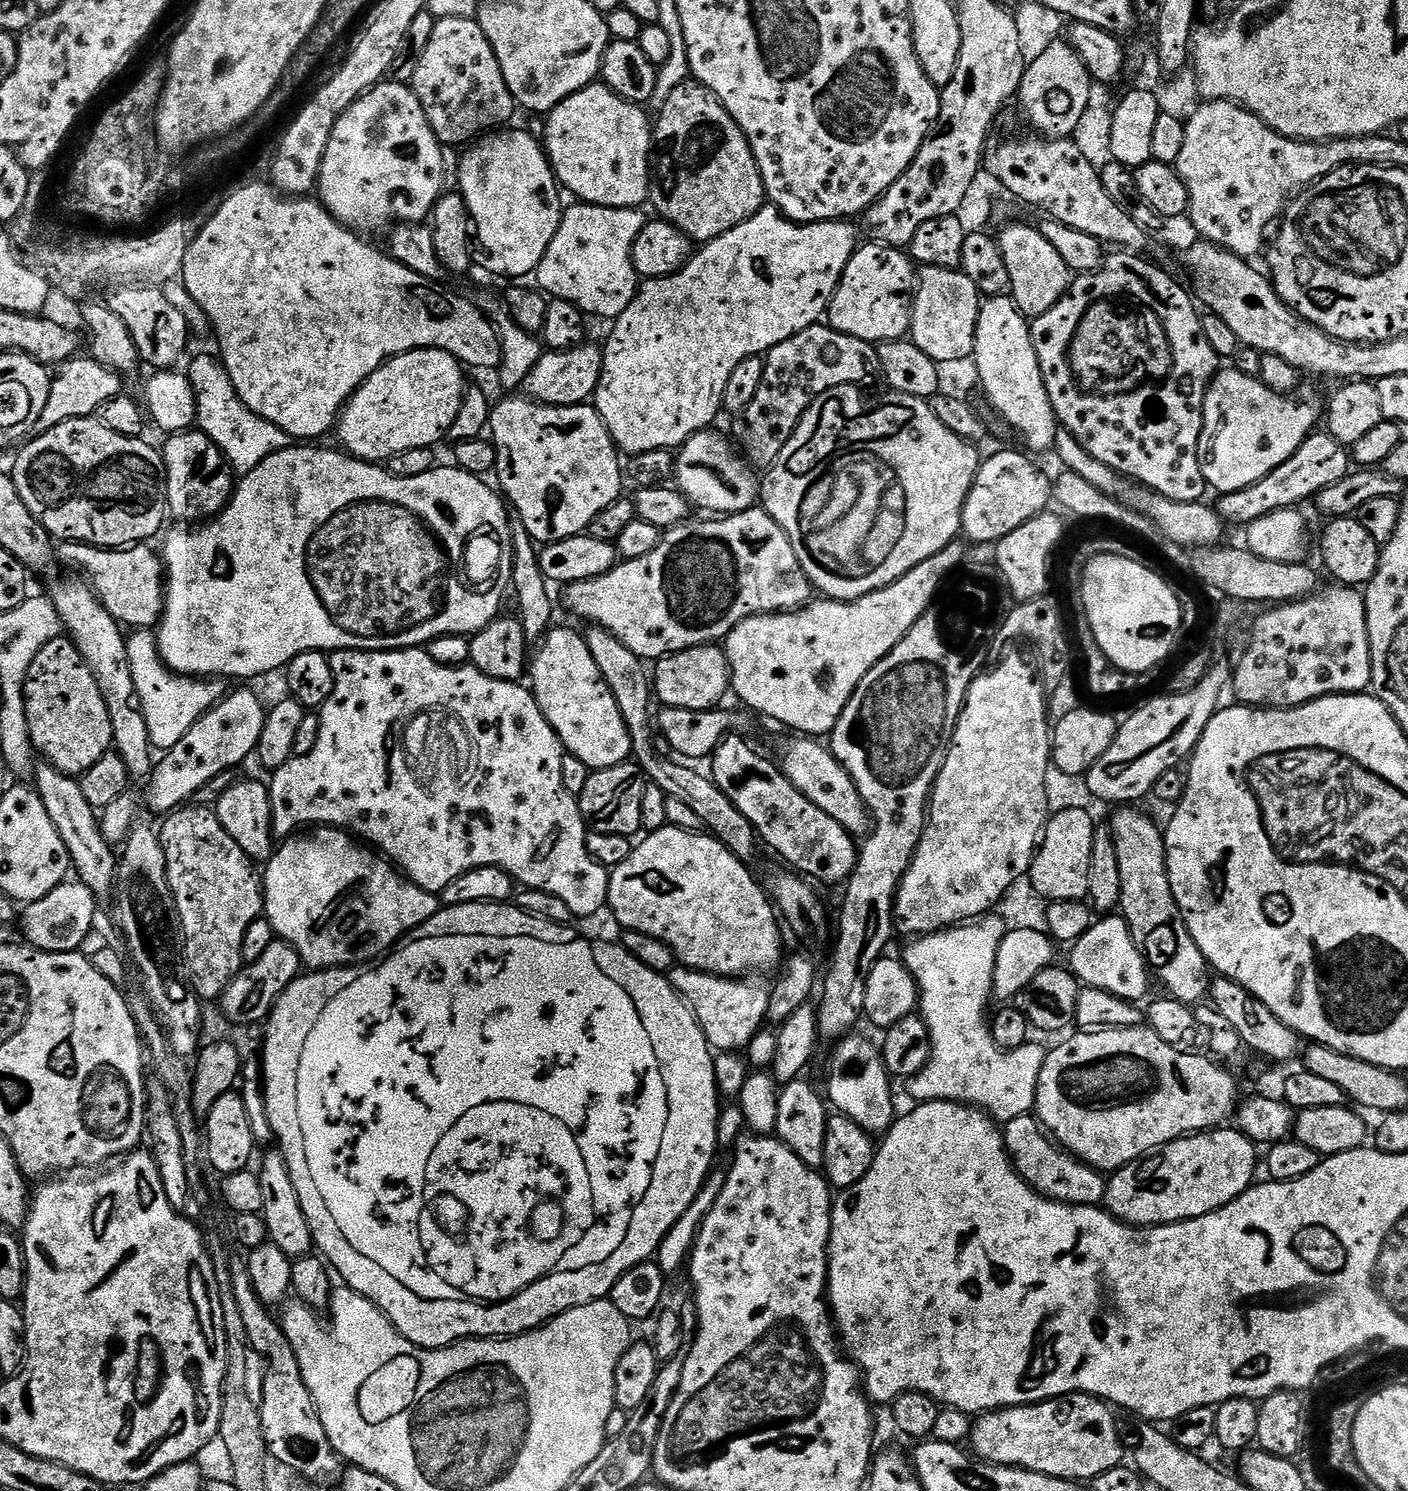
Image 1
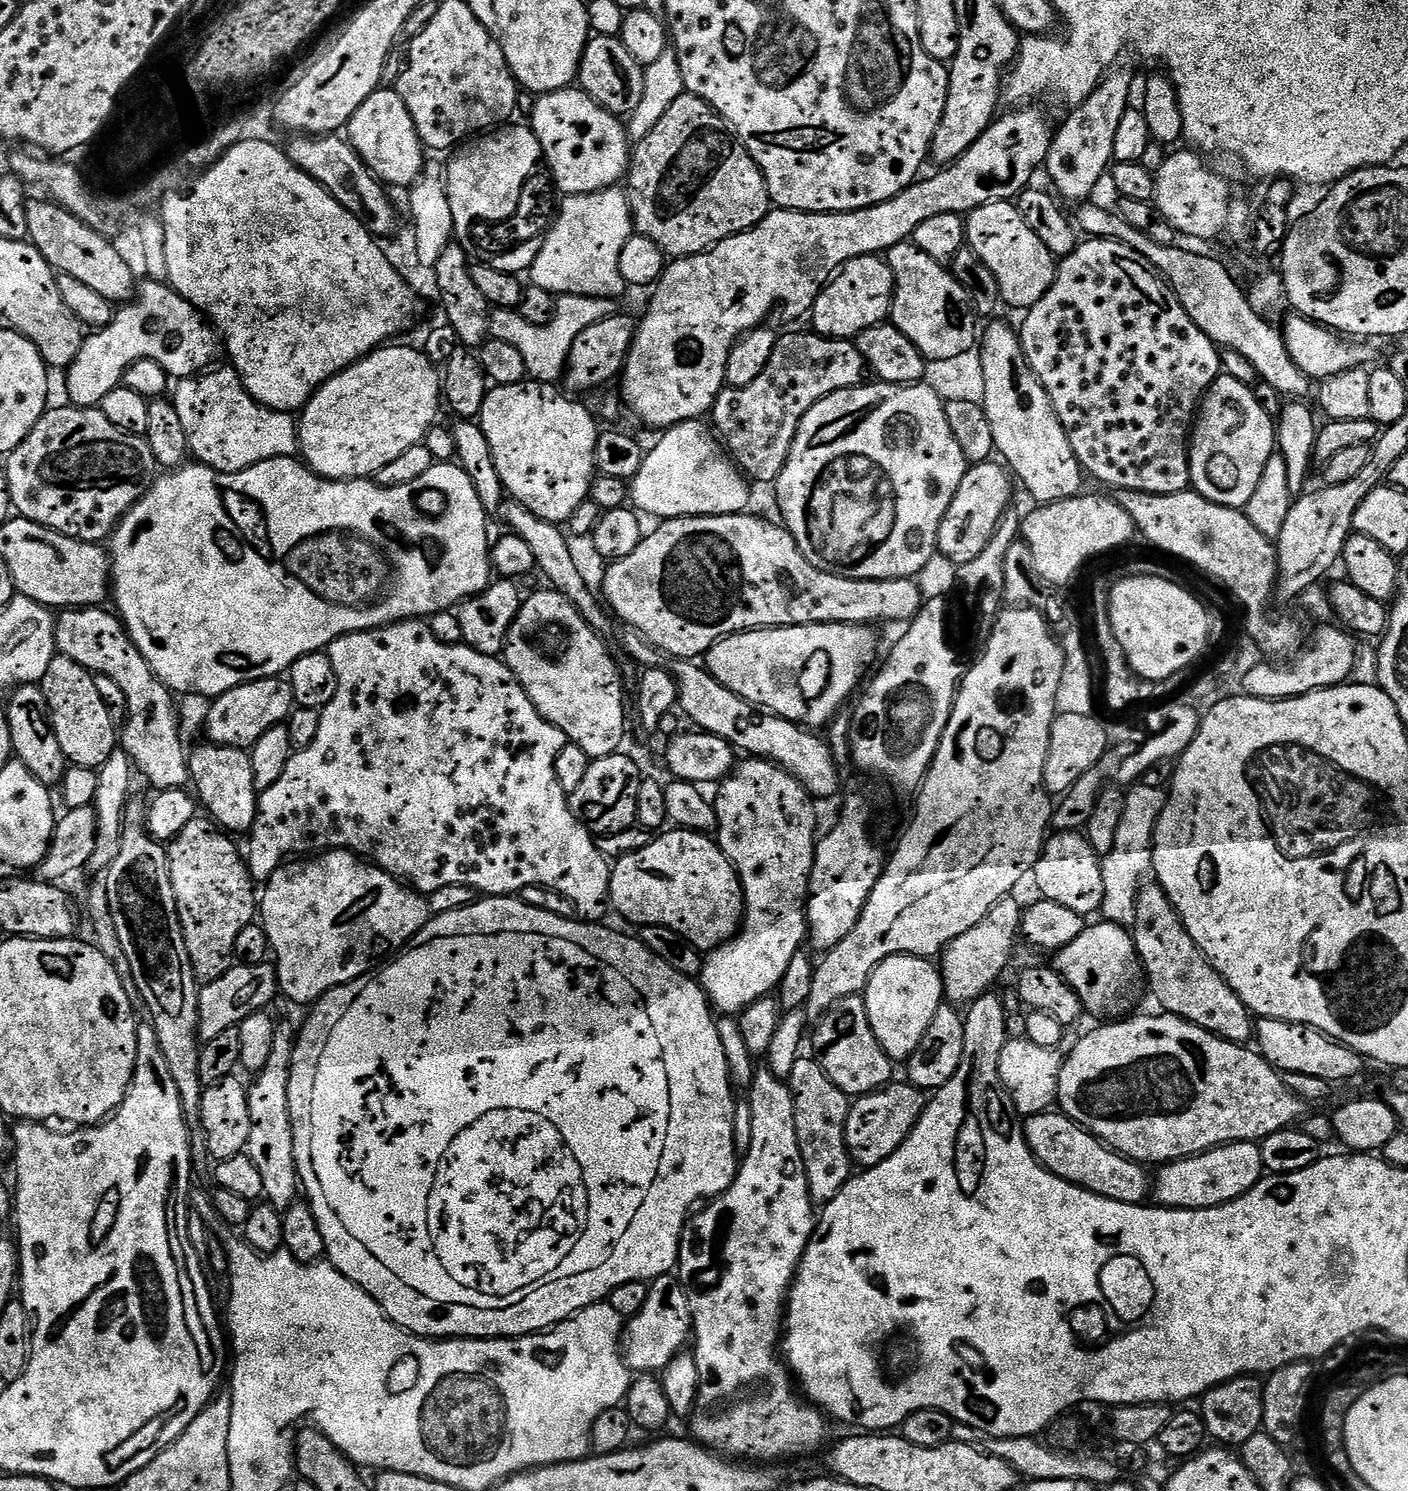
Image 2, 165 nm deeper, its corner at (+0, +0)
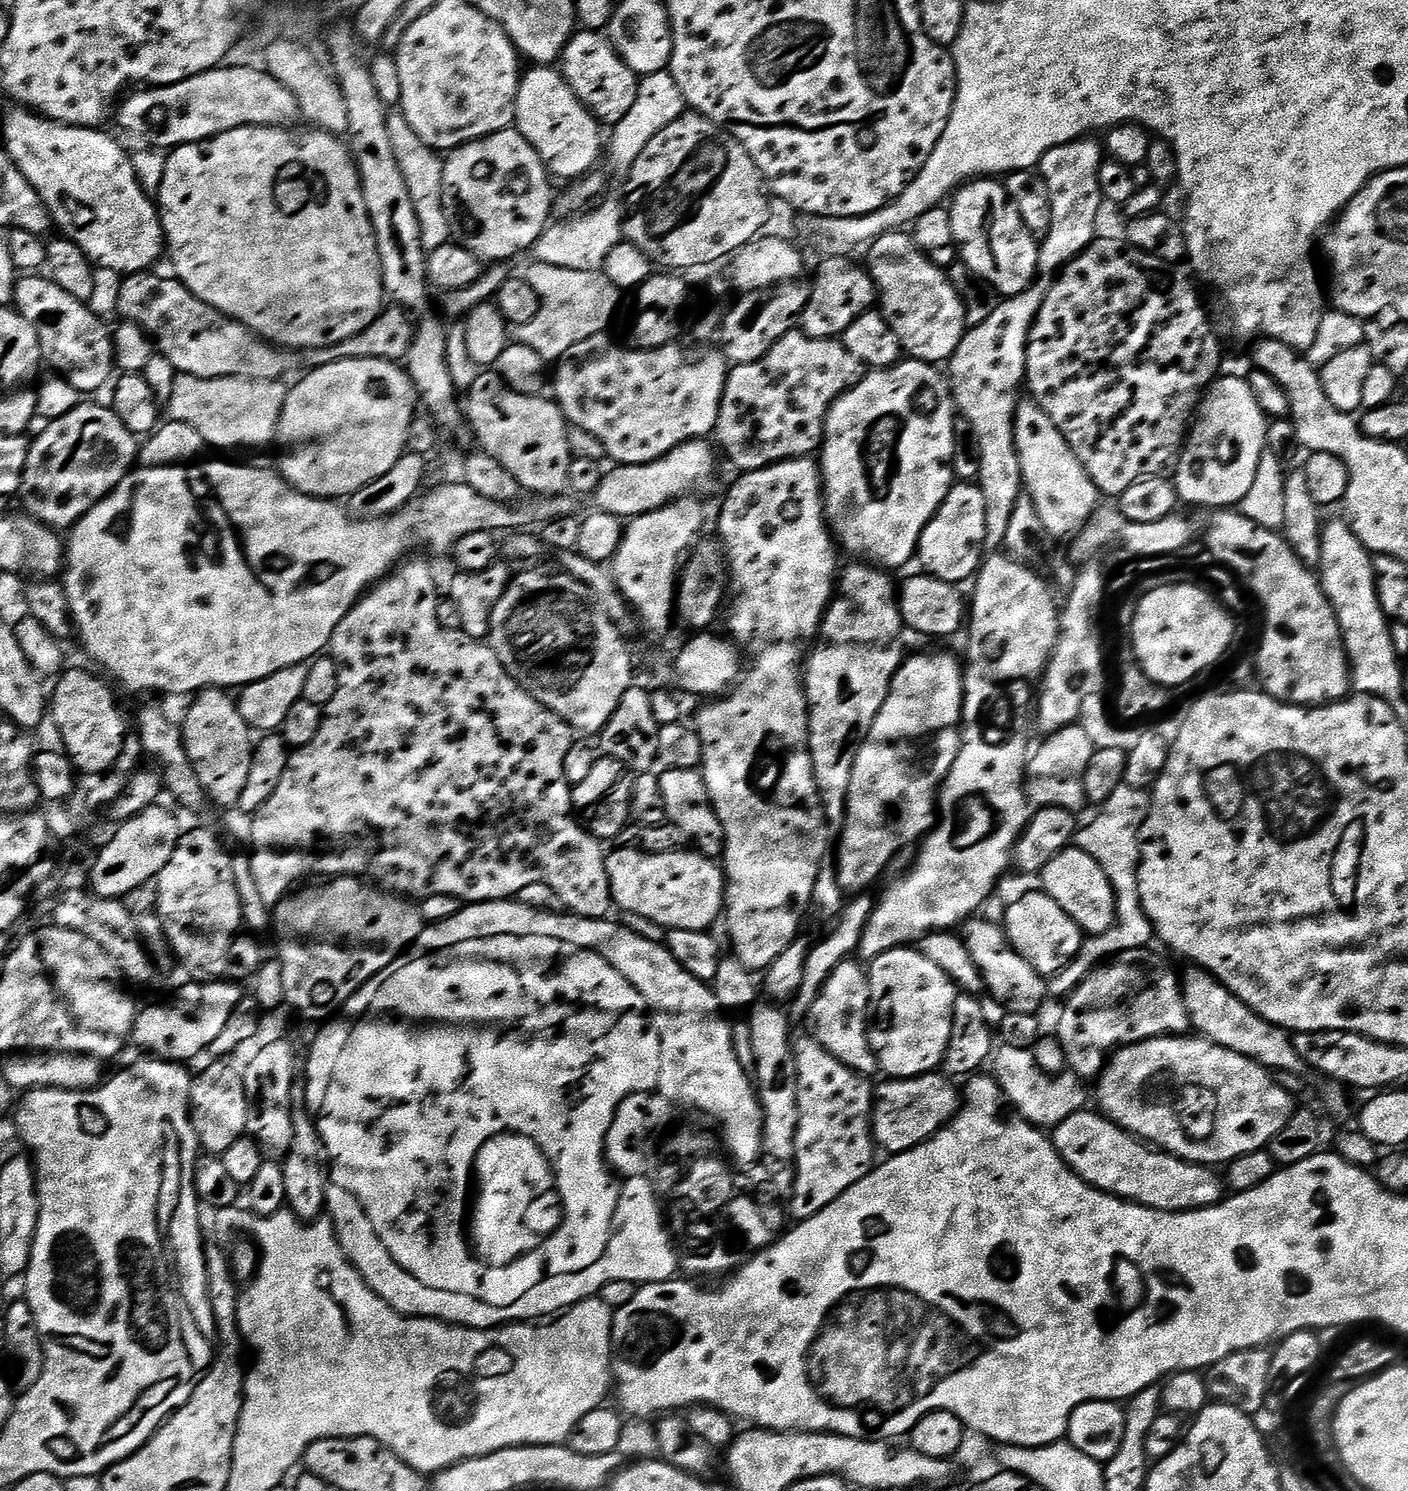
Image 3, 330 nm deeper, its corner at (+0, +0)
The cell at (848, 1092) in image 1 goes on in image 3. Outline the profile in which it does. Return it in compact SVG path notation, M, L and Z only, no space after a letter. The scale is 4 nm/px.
M849 958L836 967L830 978L826 978L810 1013L811 1036L829 1048L843 1064L867 1077L871 1077L872 1071L875 1073L878 1068L870 1035L871 1007L872 981L869 973L863 963Z

